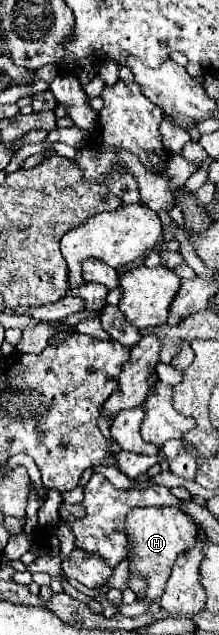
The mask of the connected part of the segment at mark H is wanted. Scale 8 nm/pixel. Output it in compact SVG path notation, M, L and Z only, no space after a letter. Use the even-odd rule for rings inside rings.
M137 507L127 515L127 533L135 539L131 573L139 573L147 579L147 591L139 601L157 601L159 595L163 595L163 587L171 575L175 559L179 559L183 551L191 551L191 547L195 547L197 525L177 507Z

